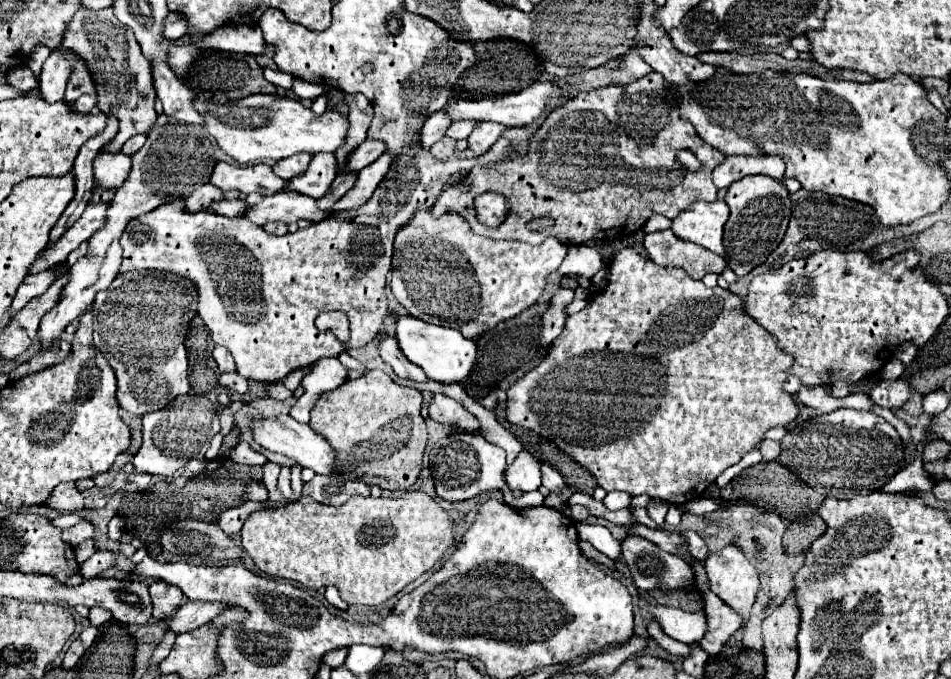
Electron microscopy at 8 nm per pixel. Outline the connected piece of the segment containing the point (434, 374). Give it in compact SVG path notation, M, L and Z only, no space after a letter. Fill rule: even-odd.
M411 315L399 317L397 319L397 331L395 339L399 343L399 349L403 355L421 367L425 375L431 381L441 381L441 383L461 383L469 377L471 367L475 365L475 355L477 355L477 345L471 339L465 339L461 331L449 329L449 327L437 327L429 325L421 319L415 319Z

